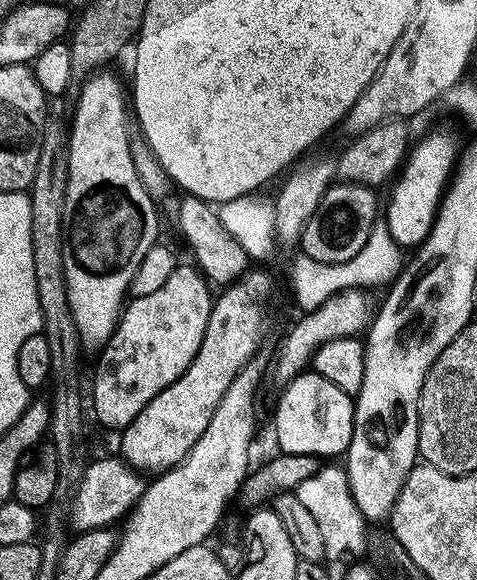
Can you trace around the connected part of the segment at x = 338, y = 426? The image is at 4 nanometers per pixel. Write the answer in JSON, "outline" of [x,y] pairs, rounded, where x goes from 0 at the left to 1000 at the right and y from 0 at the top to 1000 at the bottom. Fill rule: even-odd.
{"outline":[[[660,643],[616,650],[616,657],[608,657],[585,681],[587,690],[579,695],[579,764],[589,779],[669,788],[719,786],[727,779],[746,710],[740,683]]]}

